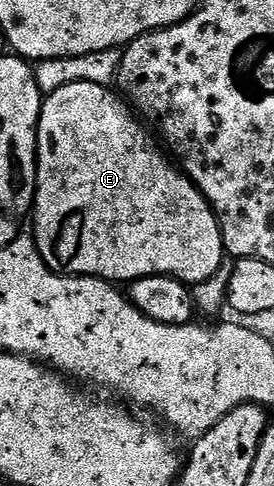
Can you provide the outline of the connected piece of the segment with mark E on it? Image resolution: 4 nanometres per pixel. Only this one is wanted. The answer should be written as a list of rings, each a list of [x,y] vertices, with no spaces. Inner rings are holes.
[[[91,83],[64,85],[64,89],[56,89],[56,93],[43,98],[42,112],[38,118],[38,184],[34,190],[32,208],[32,220],[34,219],[32,238],[49,271],[56,271],[59,275],[93,275],[95,279],[104,279],[115,285],[126,285],[149,275],[167,275],[184,284],[197,285],[208,281],[223,270],[222,259],[227,258],[226,246],[222,240],[218,218],[214,216],[210,203],[200,194],[198,186],[163,154],[155,136],[153,134],[150,136],[145,129],[147,130],[140,122],[139,116],[128,106],[127,100],[110,87]]]

